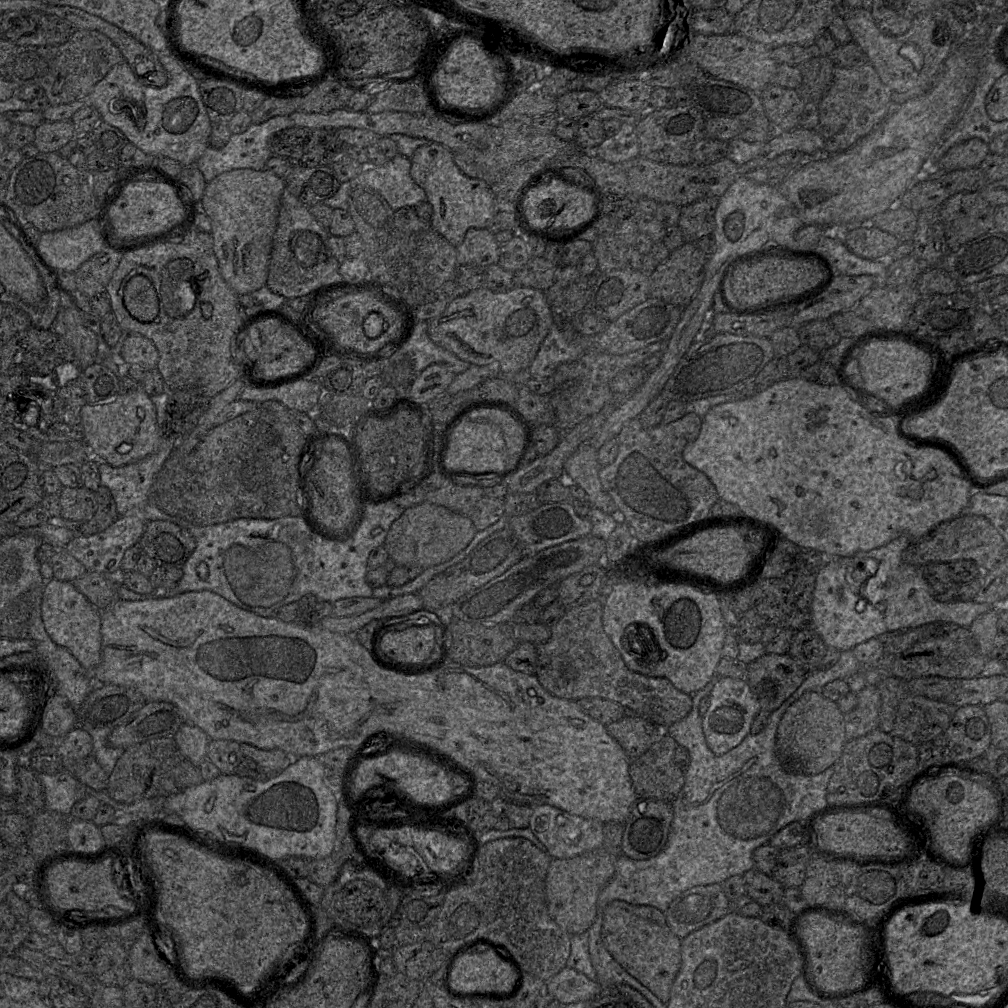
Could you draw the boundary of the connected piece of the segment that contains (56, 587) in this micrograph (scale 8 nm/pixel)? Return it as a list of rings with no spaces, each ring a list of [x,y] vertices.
[[[55,578],[44,584],[41,600],[41,617],[45,630],[54,643],[66,648],[87,672],[101,661],[102,635],[100,611],[72,582]]]

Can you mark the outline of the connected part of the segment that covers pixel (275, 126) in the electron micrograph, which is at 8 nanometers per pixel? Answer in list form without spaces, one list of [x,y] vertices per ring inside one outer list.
[[[275,116],[260,124],[251,124],[247,130],[240,134],[232,134],[228,143],[222,148],[209,146],[205,153],[195,163],[208,183],[216,176],[234,169],[263,170],[271,157],[270,141],[280,131],[293,127],[293,121],[289,116]]]

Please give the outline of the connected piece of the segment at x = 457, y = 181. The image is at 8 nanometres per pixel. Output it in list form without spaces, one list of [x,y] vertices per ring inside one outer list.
[[[438,143],[418,147],[410,158],[410,175],[424,190],[432,206],[430,224],[454,247],[459,246],[471,228],[488,228],[499,210],[499,201],[482,180],[465,175],[456,165],[453,152]]]

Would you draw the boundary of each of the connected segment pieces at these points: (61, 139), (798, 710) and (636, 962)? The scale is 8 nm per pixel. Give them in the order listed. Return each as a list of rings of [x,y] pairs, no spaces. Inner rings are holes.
[[[70,120],[64,121],[43,121],[35,128],[33,144],[39,152],[58,152],[76,136],[73,124]]]
[[[808,691],[783,714],[776,733],[775,755],[789,773],[817,775],[836,763],[846,742],[844,714],[839,710],[837,702],[820,692]]]
[[[612,901],[604,910],[602,939],[613,958],[659,1000],[667,1004],[681,967],[681,942],[667,924],[665,913],[652,906]]]

